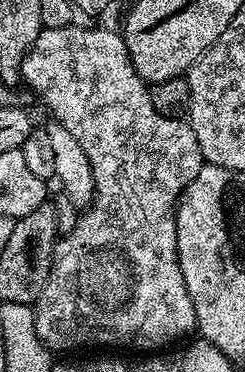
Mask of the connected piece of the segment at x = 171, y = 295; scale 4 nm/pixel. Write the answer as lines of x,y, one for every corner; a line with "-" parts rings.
42,28
39,38
31,46
31,50
23,58
20,79
26,80
28,87
53,111
52,119
56,123
67,126
75,138
79,138
79,146
87,154
91,162
91,170
95,178
95,194
93,203
78,215
77,225
70,233
62,235
57,241
53,251
51,262
51,274
47,278
47,286
43,294
38,298
33,313
35,314
35,330
39,338
54,353
69,352
65,354
77,354
80,348
93,348
98,344
105,350
117,350
113,348
138,348
138,353
153,354
158,350
168,349
178,342
184,341
190,331
197,327
195,318
195,306
191,302
191,294
187,294
187,286
183,282
181,267
177,261
177,213
175,205
184,192
186,186
193,181
195,174
199,174
203,163
199,150
199,138
195,138
195,130
184,119
176,116
164,116
155,110
149,93
150,85
135,70
135,66
129,57
129,51
125,45
125,37
120,31
112,32
109,28

